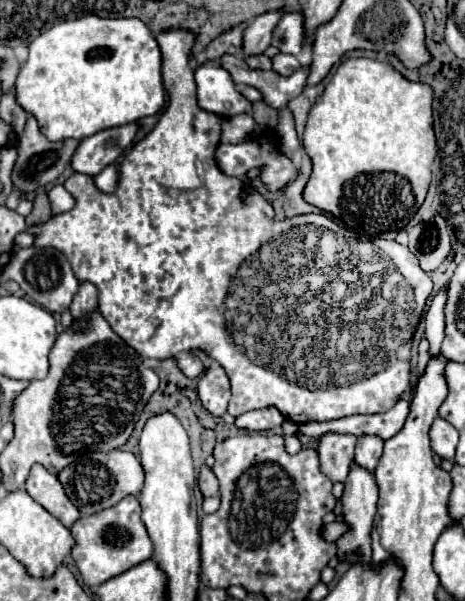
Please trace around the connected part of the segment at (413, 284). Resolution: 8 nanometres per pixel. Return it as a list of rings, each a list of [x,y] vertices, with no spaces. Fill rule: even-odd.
[[[167,30],[157,34],[157,42],[163,54],[163,84],[169,94],[169,106],[159,118],[157,126],[141,140],[137,142],[121,162],[121,178],[117,184],[117,190],[113,194],[103,194],[95,188],[93,178],[85,174],[73,174],[65,180],[67,192],[75,198],[75,206],[69,212],[51,216],[43,224],[33,224],[27,228],[29,234],[35,236],[33,246],[37,248],[55,248],[63,252],[73,268],[73,274],[79,282],[91,282],[99,290],[99,312],[109,322],[115,334],[119,334],[131,348],[135,348],[143,358],[173,358],[181,350],[203,350],[207,356],[217,360],[231,382],[231,400],[229,400],[229,414],[241,416],[249,410],[275,406],[285,418],[289,418],[295,424],[305,422],[327,422],[327,420],[339,420],[353,414],[379,414],[391,410],[401,394],[409,388],[409,354],[411,354],[411,338],[419,324],[421,312],[425,308],[425,302],[431,294],[433,282],[431,278],[421,270],[419,260],[409,252],[407,246],[397,244],[395,240],[383,240],[383,238],[371,238],[363,240],[355,232],[335,224],[325,214],[303,214],[295,218],[285,218],[283,222],[277,222],[271,212],[265,210],[265,200],[257,192],[249,192],[247,202],[239,200],[243,180],[225,176],[217,162],[215,152],[221,138],[221,118],[217,114],[205,112],[197,106],[195,98],[195,80],[193,70],[189,68],[189,50],[193,46],[195,34],[185,30]],[[165,186],[171,186],[175,194],[169,194]],[[263,336],[273,336],[273,342],[263,340]]]

